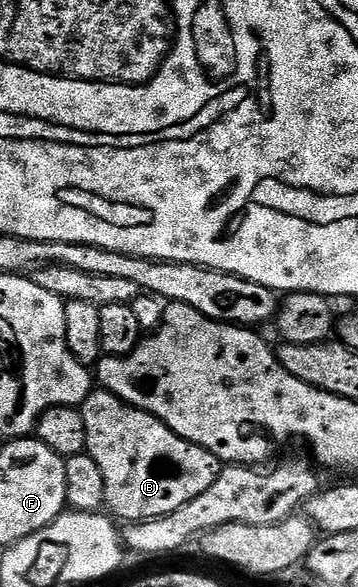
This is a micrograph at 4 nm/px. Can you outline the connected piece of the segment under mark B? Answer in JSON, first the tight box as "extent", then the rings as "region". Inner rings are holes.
{"extent":[81,387,221,523],"region":[[[102,387],[96,388],[84,399],[81,412],[87,436],[85,452],[97,463],[97,467],[101,467],[101,475],[105,475],[106,508],[111,508],[110,516],[120,522],[138,523],[169,515],[185,507],[185,503],[197,499],[201,491],[209,491],[209,487],[213,487],[213,483],[219,478],[221,462],[217,455],[197,443],[187,441],[163,421],[158,421],[152,413],[138,409],[135,405],[128,405]]]}

